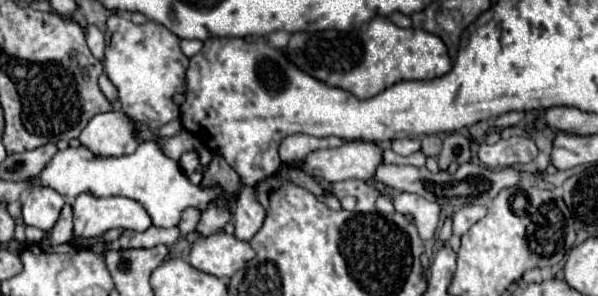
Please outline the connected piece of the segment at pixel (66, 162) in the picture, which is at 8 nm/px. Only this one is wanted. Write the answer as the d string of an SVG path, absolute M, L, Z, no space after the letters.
M154 139L142 141L136 153L124 157L96 157L84 145L76 149L68 147L58 151L46 169L32 181L52 187L64 197L78 197L80 193L90 191L96 197L122 195L136 199L146 207L148 215L152 215L152 223L156 227L176 227L182 219L182 211L188 207L204 211L208 205L212 205L212 201L224 201L224 205L232 205L232 197L216 197L212 189L200 189L200 185L192 185L184 171L180 171L180 165L170 157L164 157L160 143Z

